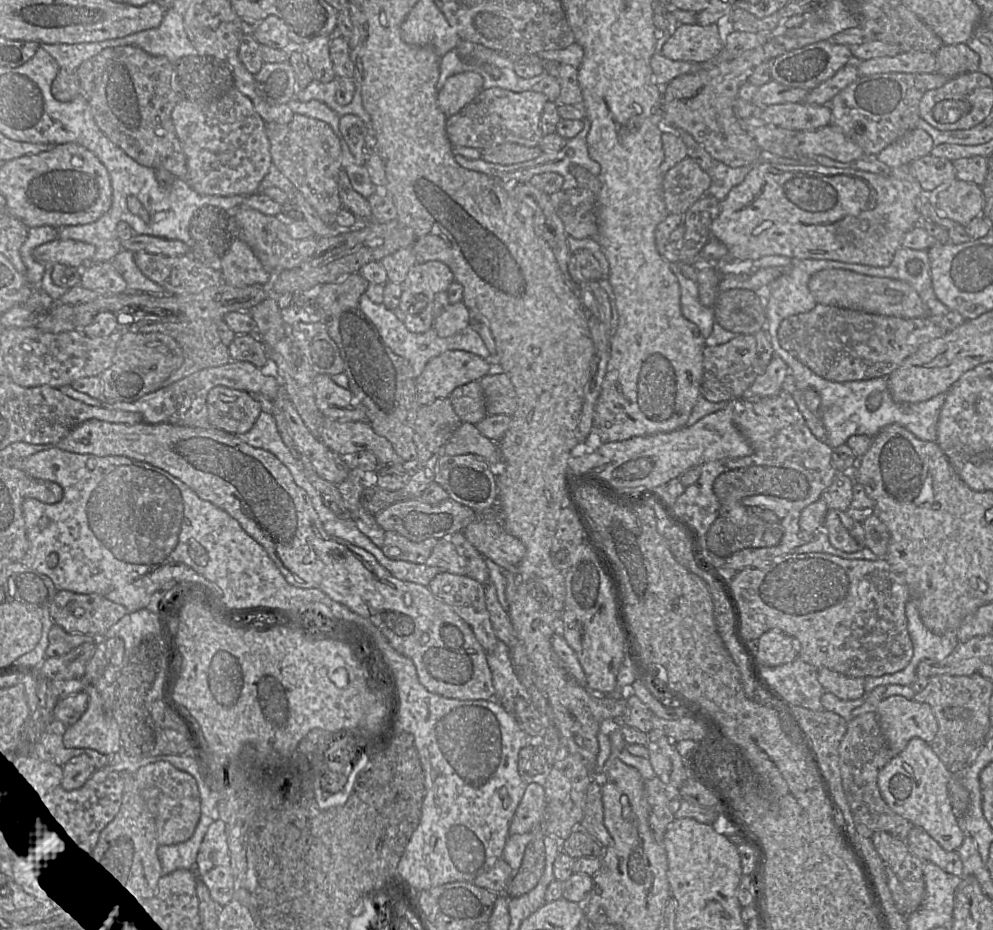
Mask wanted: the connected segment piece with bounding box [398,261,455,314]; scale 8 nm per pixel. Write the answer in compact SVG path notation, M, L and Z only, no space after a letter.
M440 261L417 263L413 266L402 283L402 295L399 309L408 314L416 296L424 295L428 302L434 301L439 292L446 292L455 281L450 268Z

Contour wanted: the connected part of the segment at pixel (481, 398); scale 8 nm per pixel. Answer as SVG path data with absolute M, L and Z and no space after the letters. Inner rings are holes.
M478 380L457 387L449 400L462 422L476 425L487 416L484 391Z

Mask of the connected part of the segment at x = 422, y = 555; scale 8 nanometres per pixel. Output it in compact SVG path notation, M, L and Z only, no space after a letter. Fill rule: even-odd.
M385 531L381 550L391 560L425 564L437 542L435 538L413 542L397 532Z

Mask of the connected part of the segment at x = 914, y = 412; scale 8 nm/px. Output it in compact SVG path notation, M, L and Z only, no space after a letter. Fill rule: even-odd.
M778 338L771 339L771 346L774 355L779 356L788 366L789 373L795 378L796 390L802 389L802 395L806 389L815 390L820 396L820 406L816 412L827 431L826 443L832 448L846 443L849 437L853 435L866 435L871 438L875 437L883 428L891 424L899 424L910 431L914 436L924 441L936 441L937 436L937 423L941 408L945 401L946 393L941 393L927 401L918 403L899 403L893 400L887 384L887 377L877 377L869 380L847 381L847 382L834 382L826 380L807 366L802 364L790 353L784 350L779 343Z

